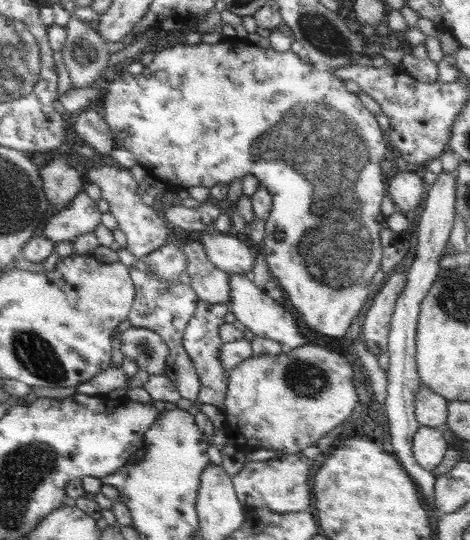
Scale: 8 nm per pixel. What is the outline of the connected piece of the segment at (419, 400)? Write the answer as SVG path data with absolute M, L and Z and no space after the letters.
M421 384L415 395L414 413L420 425L435 429L446 426L448 401L428 386Z

